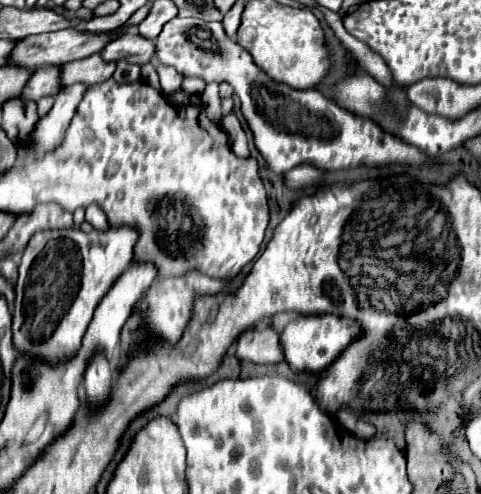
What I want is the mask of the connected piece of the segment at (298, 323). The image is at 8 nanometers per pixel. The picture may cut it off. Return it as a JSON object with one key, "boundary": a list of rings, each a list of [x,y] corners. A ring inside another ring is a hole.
{"boundary":[[[313,315],[313,317],[295,317],[281,331],[279,345],[283,349],[283,359],[289,363],[293,371],[303,373],[319,373],[331,365],[331,361],[359,335],[359,325],[355,321],[335,315]]]}

